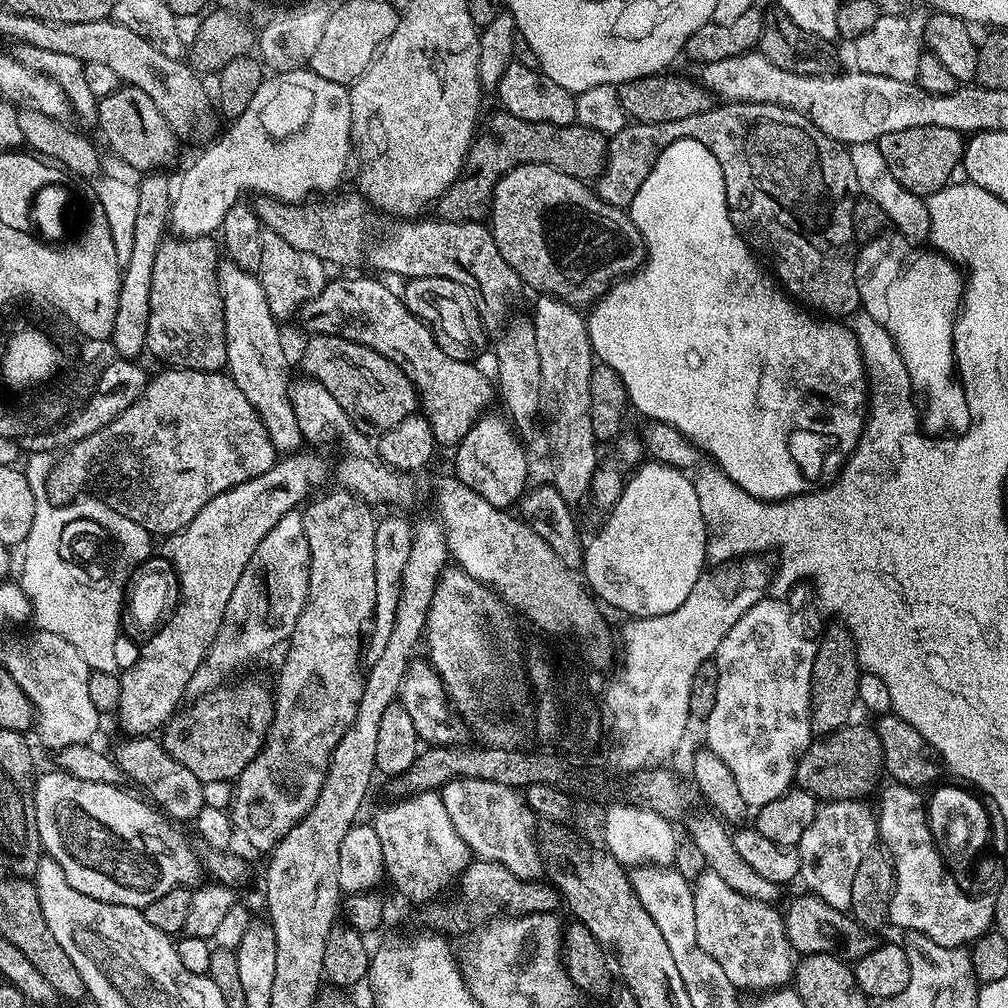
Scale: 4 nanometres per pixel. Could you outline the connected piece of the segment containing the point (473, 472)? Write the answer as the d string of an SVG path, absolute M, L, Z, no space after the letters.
M491 414L481 416L459 444L455 445L454 476L461 484L474 490L486 502L490 502L490 506L508 510L526 491L526 485L529 483L527 480L530 460L515 427L503 415L501 416L491 416Z

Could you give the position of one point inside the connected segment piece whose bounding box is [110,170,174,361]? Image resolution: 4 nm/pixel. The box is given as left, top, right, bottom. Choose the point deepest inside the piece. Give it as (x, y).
(129, 335)

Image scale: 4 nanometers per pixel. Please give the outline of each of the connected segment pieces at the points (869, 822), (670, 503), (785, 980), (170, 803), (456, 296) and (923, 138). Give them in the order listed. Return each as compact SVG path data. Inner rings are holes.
M825 799L814 814L814 822L806 826L798 851L800 853L799 879L809 893L822 902L841 910L852 907L850 886L854 886L854 874L867 852L873 851L878 840L878 824L874 812L860 800Z
M641 463L625 479L621 497L607 513L608 521L601 526L600 533L592 541L587 541L582 565L583 579L586 584L588 579L587 587L597 601L605 600L610 607L625 612L625 617L661 616L678 610L678 606L690 598L694 582L698 582L700 573L705 571L710 528L704 522L695 483L684 476L687 475L681 469L670 465Z
M711 870L701 871L696 877L692 897L698 946L722 966L736 989L764 994L785 987L793 979L794 950L788 945L779 907L738 894Z
M138 736L125 739L125 744L117 752L114 752L114 759L120 766L121 773L128 776L137 784L144 788L144 793L165 817L176 820L195 821L199 811L205 806L204 785L182 762L174 762L170 754L164 749L163 743L159 739L148 736Z
M437 276L412 278L405 284L408 285L402 291L404 305L410 310L410 314L414 314L430 329L438 346L442 346L442 350L450 354L450 358L475 361L475 356L487 346L489 333L470 289L458 282L450 282L450 278Z
M914 126L910 130L894 130L894 134L882 134L878 143L886 166L890 166L890 174L894 174L906 190L927 198L947 188L955 177L952 175L961 167L966 140L958 130L946 126Z

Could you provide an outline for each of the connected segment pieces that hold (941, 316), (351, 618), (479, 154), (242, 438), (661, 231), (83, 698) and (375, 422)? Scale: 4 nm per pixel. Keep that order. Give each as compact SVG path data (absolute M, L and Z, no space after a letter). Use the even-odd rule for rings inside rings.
M883 232L867 241L859 249L856 264L876 264L876 260L884 260L884 256L892 256L892 260L896 260L896 276L892 276L892 280L888 280L888 284L884 284L884 264L880 264L880 268L876 268L876 278L880 278L880 296L884 296L884 304L880 304L880 308L884 308L884 312L880 312L880 320L882 320L882 316L886 318L886 324L894 330L900 344L912 344L910 375L916 376L916 372L920 372L920 376L924 376L924 372L928 372L928 368L950 368L950 354L948 354L950 352L950 338L948 338L950 336L950 318L952 318L954 307L963 299L958 294L958 287L959 281L964 276L951 259L937 252L918 256L914 262L911 262L908 247L910 247L909 243L900 233Z
M335 491L321 500L313 499L303 509L305 536L310 546L309 592L292 637L287 641L288 653L284 656L280 677L274 683L276 709L272 724L260 753L234 781L230 805L233 829L244 835L250 847L265 854L271 853L312 809L314 802L318 802L334 750L354 722L364 689L364 676L362 670L360 672L362 637L371 625L374 610L374 534L378 516L372 513L375 511L367 500L359 500L352 492Z
M503 110L497 112L497 116L489 122L488 129L473 139L458 179L440 197L438 209L443 219L453 222L483 221L492 207L492 192L496 189L496 183L507 172L523 164L549 164L585 182L595 181L604 171L604 164L608 160L608 140L602 133L578 123L554 126L546 122L523 120Z
M169 367L164 371L168 372L160 372L157 376L153 375L149 379L147 386L144 387L144 393L122 415L114 418L114 422L102 426L102 430L82 438L77 444L67 445L66 451L63 453L65 456L62 458L60 456L55 461L52 472L47 479L46 490L53 496L51 498L53 501L71 501L71 496L78 495L87 484L100 484L101 494L108 499L108 504L117 512L117 517L124 517L132 522L138 522L138 526L144 527L151 534L155 534L157 537L160 535L160 538L167 538L174 532L182 531L192 521L194 514L198 514L198 510L202 510L202 506L206 506L206 502L210 498L214 498L250 478L258 478L258 474L266 474L266 470L270 470L275 466L278 453L276 447L270 442L270 434L266 434L266 426L262 422L260 415L254 410L250 398L246 398L246 394L242 394L242 390L238 390L238 386L233 382L231 376L223 371L195 372L189 368Z
M676 140L672 144L668 144L665 148L659 149L656 161L652 164L652 169L648 172L648 177L644 181L639 181L638 187L633 191L632 202L630 205L630 215L634 226L638 226L640 236L644 239L646 249L646 259L642 267L633 272L632 275L624 277L623 280L617 280L595 304L591 305L590 311L587 313L588 321L588 337L592 343L592 351L595 359L601 364L610 366L610 370L614 370L618 374L618 378L622 378L622 382L628 391L628 399L633 409L637 408L644 416L649 416L652 422L657 424L669 424L676 427L684 436L687 436L692 443L706 457L712 456L711 463L715 467L722 469L727 476L734 481L742 490L746 490L746 494L750 494L756 500L765 502L779 502L782 500L790 500L794 496L802 496L809 491L810 486L815 485L820 475L824 471L835 473L837 470L844 467L845 460L851 456L856 449L856 444L860 440L860 436L864 432L864 421L866 419L866 405L870 400L870 386L866 381L866 373L864 370L864 355L860 352L861 341L847 328L847 323L833 322L828 318L817 318L815 315L809 314L793 297L789 296L784 291L783 287L767 271L766 273L760 269L761 261L754 255L753 249L750 247L747 240L741 236L739 230L734 226L734 222L728 213L728 203L726 202L726 182L722 178L722 166L718 166L718 158L714 158L714 154L710 154L710 150L706 150L706 146L702 146L702 142L694 142L693 140Z
M35 629L18 637L6 648L3 667L30 698L34 709L34 732L48 748L59 750L75 744L87 744L100 728L102 714L90 698L88 679L91 668L78 650L52 632Z
M313 335L309 340L312 341L304 348L304 368L308 371L305 373L330 390L341 410L357 425L373 428L376 434L389 432L417 411L416 387L382 354L341 336Z

